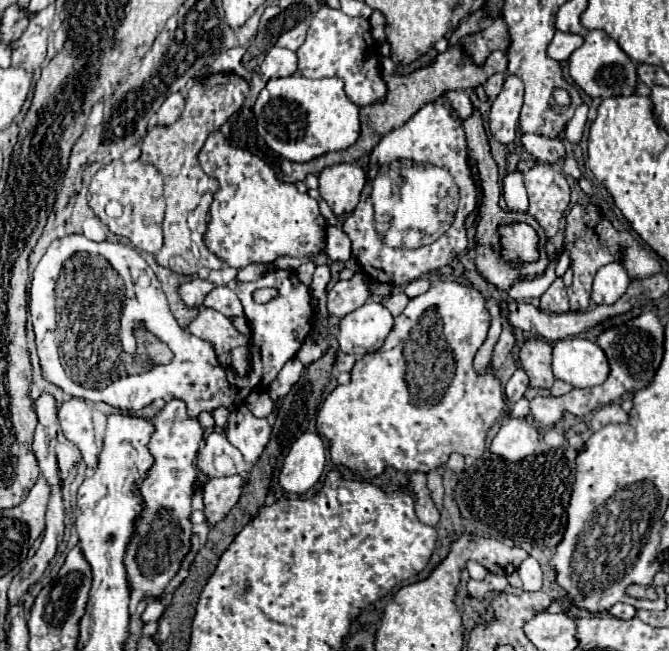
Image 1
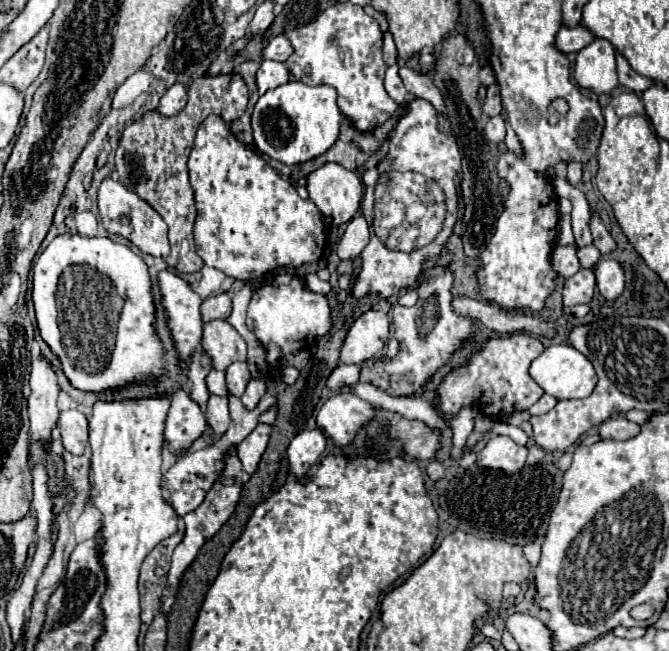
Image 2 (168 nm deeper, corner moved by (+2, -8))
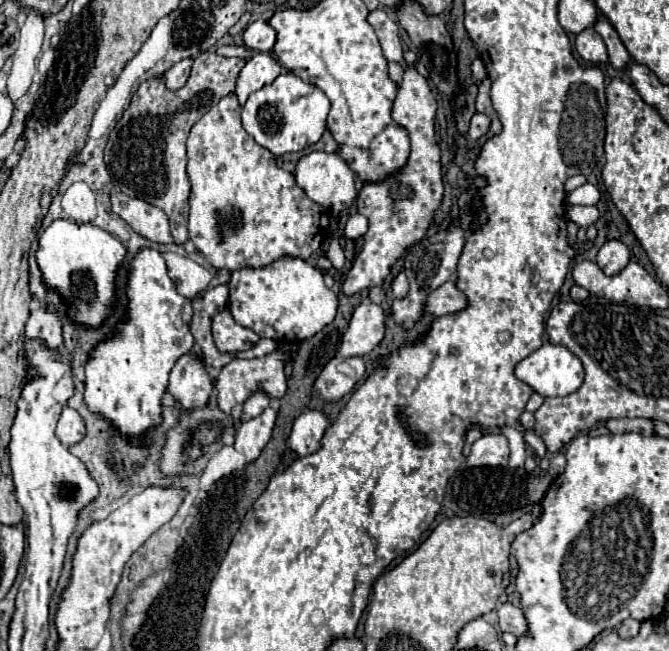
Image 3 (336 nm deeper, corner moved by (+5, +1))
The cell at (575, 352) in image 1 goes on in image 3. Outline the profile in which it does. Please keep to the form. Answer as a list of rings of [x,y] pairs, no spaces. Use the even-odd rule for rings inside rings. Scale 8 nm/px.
[[[543,343],[537,351],[533,351],[523,361],[517,363],[515,375],[517,379],[531,385],[533,391],[537,391],[539,395],[553,397],[553,395],[569,395],[577,391],[585,379],[585,369],[583,369],[581,359],[573,355],[573,351],[569,351],[567,347],[561,347],[555,343]]]

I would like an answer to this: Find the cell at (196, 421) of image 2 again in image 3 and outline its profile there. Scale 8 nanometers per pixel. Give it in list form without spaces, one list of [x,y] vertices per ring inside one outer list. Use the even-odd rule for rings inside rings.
[[[185,355],[177,361],[169,377],[169,393],[181,409],[197,409],[209,403],[213,381],[199,355]]]

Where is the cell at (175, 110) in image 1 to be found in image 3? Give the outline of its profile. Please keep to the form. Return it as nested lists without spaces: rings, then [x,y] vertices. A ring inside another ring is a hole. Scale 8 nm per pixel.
[[[183,59],[179,63],[175,63],[163,77],[165,77],[165,87],[169,87],[169,91],[177,91],[187,83],[189,71],[191,71],[191,59]]]

